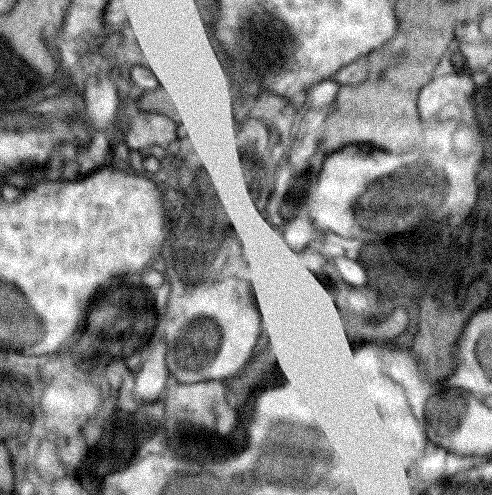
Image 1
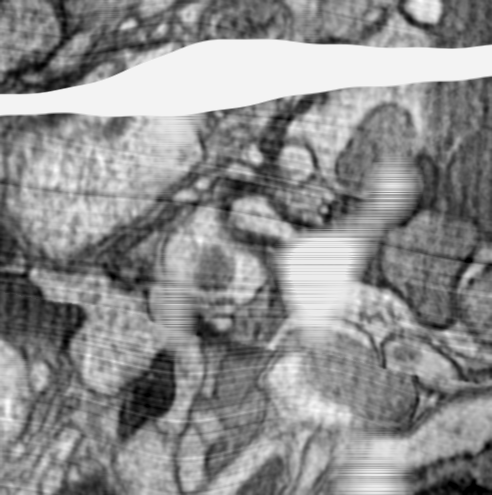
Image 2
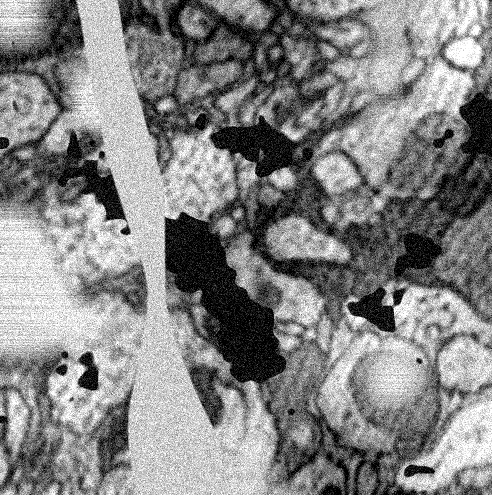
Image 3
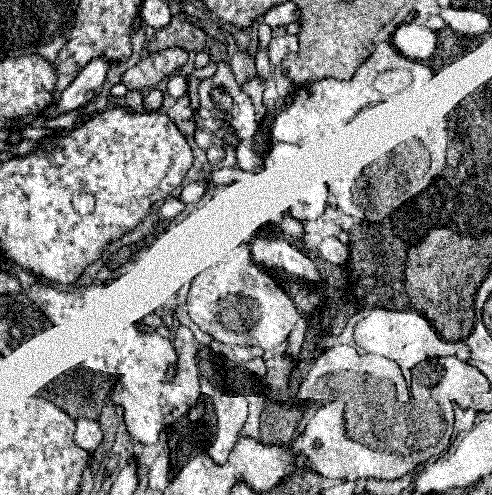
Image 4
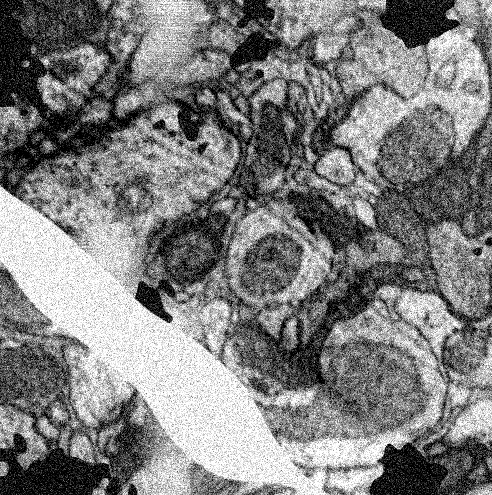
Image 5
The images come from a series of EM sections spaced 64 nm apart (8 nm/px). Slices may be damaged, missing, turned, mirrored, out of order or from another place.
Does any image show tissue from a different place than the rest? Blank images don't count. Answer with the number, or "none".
none

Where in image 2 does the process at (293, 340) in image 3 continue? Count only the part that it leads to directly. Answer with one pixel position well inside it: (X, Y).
(222, 324)

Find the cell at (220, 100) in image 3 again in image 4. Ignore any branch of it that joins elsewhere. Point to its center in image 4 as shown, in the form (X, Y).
(178, 85)

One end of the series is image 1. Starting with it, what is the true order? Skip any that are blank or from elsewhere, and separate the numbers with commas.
1, 5, 4, 2, 3

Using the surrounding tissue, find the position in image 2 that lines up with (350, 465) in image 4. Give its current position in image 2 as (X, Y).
(305, 417)

